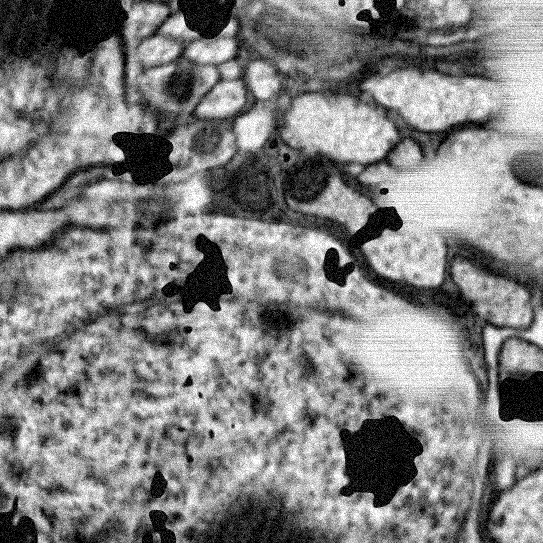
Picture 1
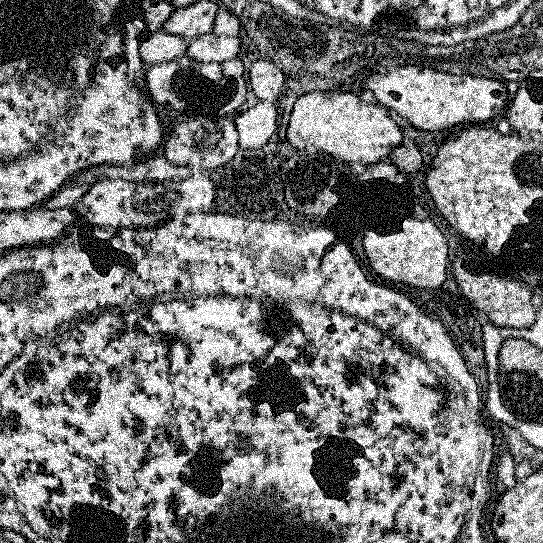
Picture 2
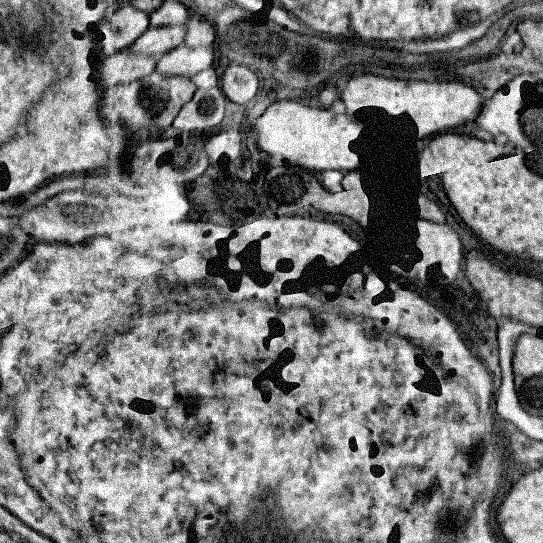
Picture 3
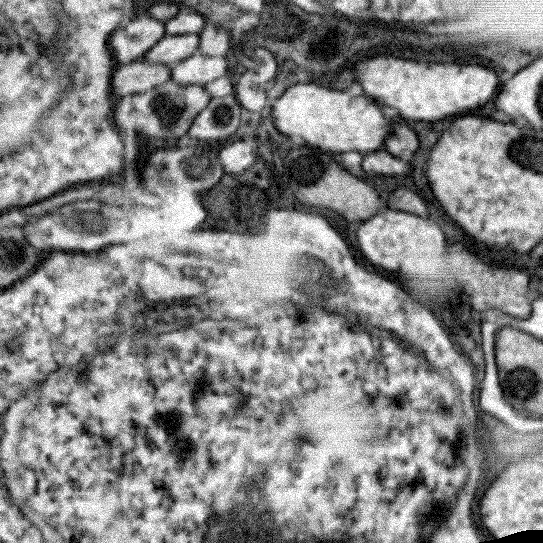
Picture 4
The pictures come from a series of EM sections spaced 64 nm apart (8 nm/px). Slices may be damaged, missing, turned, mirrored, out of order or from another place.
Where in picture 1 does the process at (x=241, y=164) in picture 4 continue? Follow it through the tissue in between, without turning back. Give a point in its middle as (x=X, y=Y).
(x=251, y=129)

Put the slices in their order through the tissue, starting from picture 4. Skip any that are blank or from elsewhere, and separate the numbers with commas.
4, 3, 1, 2

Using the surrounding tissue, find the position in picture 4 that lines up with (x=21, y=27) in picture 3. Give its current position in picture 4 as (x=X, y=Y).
(x=37, y=35)

